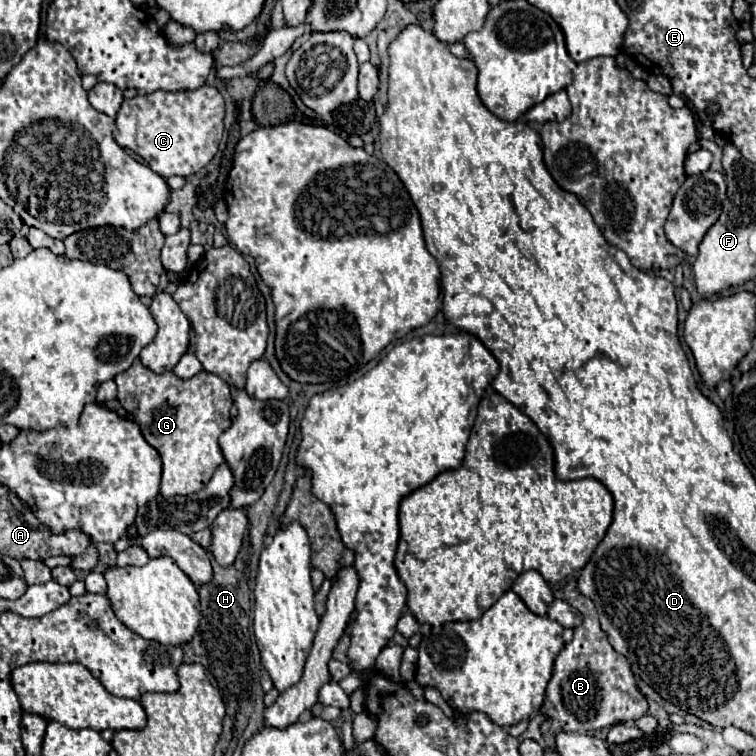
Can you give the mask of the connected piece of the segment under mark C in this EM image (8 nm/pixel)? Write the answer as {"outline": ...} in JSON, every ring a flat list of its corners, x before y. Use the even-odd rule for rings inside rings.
{"outline":[[206,83,190,91,154,91,150,95,124,99,116,115,116,129,114,129,118,145,140,155,150,167,158,167,156,173,162,177,172,177,172,175,188,177,198,173,216,155,222,133,224,133,224,97,216,87]]}

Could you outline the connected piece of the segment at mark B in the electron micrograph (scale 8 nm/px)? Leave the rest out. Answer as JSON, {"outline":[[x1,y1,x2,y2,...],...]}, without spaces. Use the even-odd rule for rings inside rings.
{"outline":[[576,579,568,581,564,595,566,601,582,613,584,621,574,629,572,643,564,645,554,661,554,679,558,681,558,689,548,689,544,703,544,715,552,717,552,731,592,731,628,719,636,721,648,711,648,703,636,687,628,661,610,645,606,633,600,629,594,603,578,591]]}

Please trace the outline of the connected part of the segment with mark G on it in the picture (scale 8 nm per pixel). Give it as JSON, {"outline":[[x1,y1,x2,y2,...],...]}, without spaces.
{"outline":[[136,359,130,369,118,373,114,381,118,385,120,405,134,413,134,421,140,425,144,439,162,457,160,493,164,497,174,497,200,491,210,481,210,475,224,463,218,435,232,425,228,383,208,371,200,371,186,381,178,379,172,371,154,375,140,359]]}

